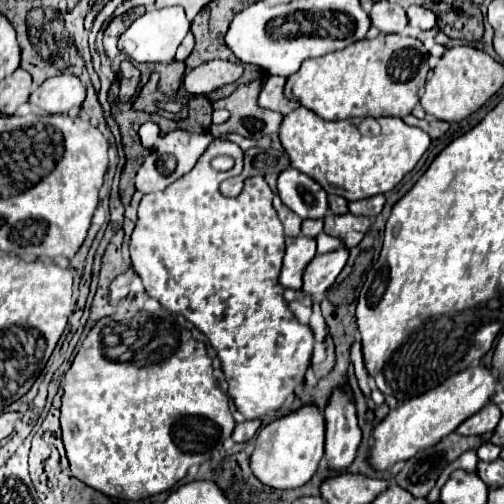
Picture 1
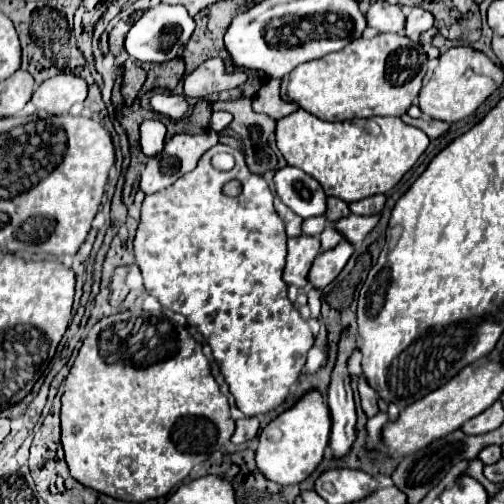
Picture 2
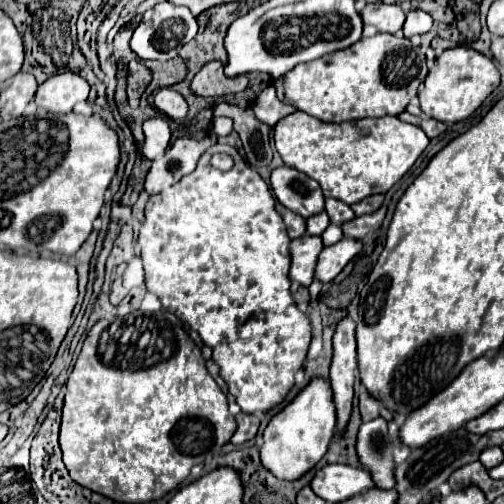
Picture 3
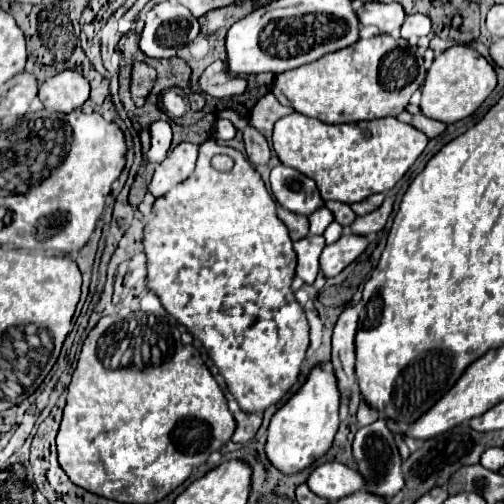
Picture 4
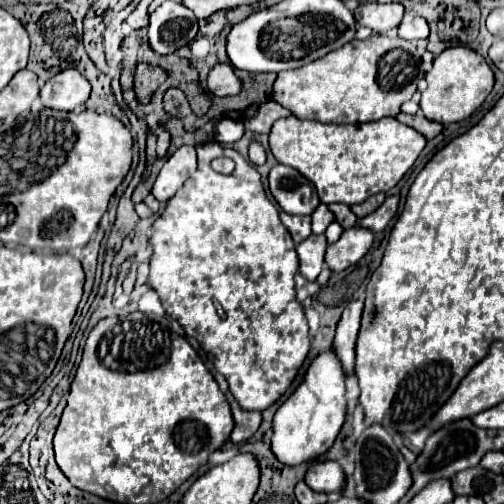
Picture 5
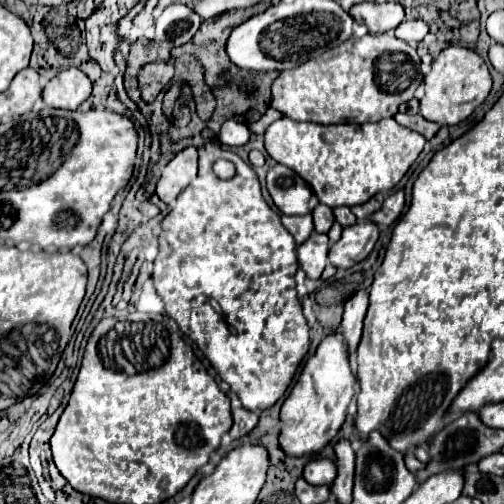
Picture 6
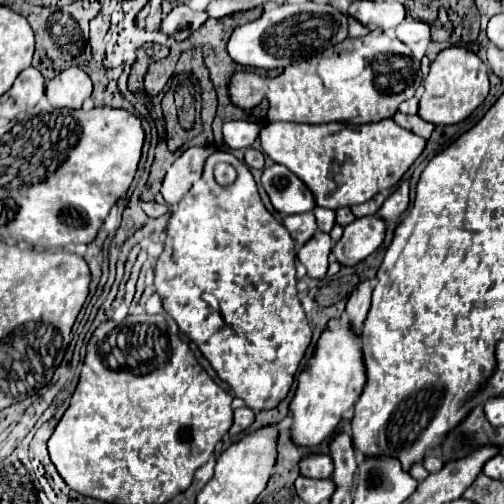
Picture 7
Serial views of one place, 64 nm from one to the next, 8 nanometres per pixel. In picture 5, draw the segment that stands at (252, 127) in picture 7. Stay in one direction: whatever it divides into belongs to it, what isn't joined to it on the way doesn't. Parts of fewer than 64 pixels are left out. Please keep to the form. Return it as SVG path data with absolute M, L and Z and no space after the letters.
M222 118L218 124L216 124L216 132L214 132L214 138L222 144L232 144L236 140L240 140L244 134L244 126L240 120L232 120L232 118Z

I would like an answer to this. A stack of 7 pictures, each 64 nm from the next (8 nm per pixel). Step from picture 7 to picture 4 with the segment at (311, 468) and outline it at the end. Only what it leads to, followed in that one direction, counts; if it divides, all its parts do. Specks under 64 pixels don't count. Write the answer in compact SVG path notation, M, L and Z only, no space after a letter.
M340 462L320 464L308 478L308 486L314 494L336 502L352 492L364 488L364 480L358 470L352 470Z

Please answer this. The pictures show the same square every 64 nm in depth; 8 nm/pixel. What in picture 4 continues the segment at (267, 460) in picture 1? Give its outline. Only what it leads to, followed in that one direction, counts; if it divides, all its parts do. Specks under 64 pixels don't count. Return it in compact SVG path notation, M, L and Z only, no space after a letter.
M312 368L306 384L272 416L268 426L266 440L266 458L274 468L280 468L284 474L296 474L308 466L312 466L318 458L322 458L338 432L340 416L340 392L336 386L336 376L328 370Z

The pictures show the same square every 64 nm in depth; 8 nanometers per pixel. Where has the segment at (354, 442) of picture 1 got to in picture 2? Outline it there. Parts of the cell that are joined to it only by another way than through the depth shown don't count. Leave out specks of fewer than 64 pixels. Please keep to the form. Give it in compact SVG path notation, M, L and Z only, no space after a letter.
M348 328L340 340L338 362L336 362L332 382L328 388L328 398L326 398L330 420L332 420L328 446L332 450L334 460L348 456L356 440L356 410L354 410L350 372L348 372L348 360L352 352L354 352L354 330Z

